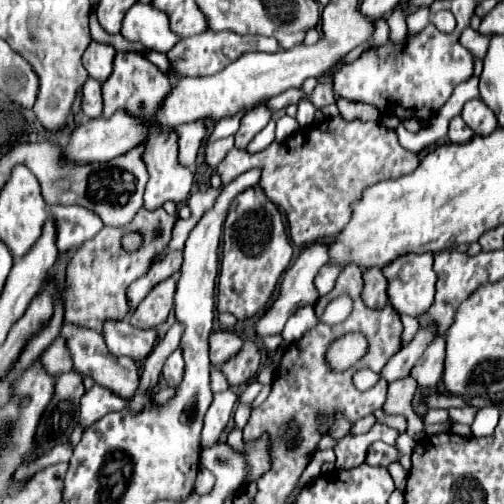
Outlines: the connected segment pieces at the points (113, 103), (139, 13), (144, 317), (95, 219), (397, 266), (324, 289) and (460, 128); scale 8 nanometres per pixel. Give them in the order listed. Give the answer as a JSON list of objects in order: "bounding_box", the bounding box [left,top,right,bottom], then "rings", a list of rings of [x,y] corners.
[{"bounding_box":[101,52,171,116],"rings":[[[117,52],[115,62],[113,62],[113,72],[101,84],[101,88],[103,88],[103,102],[105,102],[103,114],[105,116],[111,116],[119,108],[127,108],[127,112],[137,114],[137,116],[153,116],[155,108],[159,108],[159,100],[171,90],[171,80],[149,60],[141,58],[141,54]]]},{"bounding_box":[121,4,179,52],"rings":[[[133,4],[123,22],[121,22],[121,36],[131,42],[141,42],[149,50],[169,52],[179,38],[169,30],[167,16],[163,12],[151,8],[151,4]]]},{"bounding_box":[131,278,175,328],"rings":[[[167,278],[159,282],[135,308],[131,314],[131,326],[135,328],[157,328],[163,324],[173,310],[173,294],[175,294],[175,280]]]},{"bounding_box":[51,206,103,252],"rings":[[[51,206],[51,216],[57,226],[55,244],[59,252],[79,248],[83,240],[95,236],[97,228],[103,228],[103,222],[95,212],[79,206]]]},{"bounding_box":[383,254,437,316],"rings":[[[407,254],[383,268],[389,280],[389,302],[401,314],[421,316],[435,298],[437,276],[433,272],[433,254]]]},{"bounding_box":[315,266,343,296],"rings":[[[323,266],[319,270],[319,274],[315,276],[315,288],[317,288],[317,294],[319,296],[325,296],[327,292],[333,290],[333,284],[335,284],[335,276],[339,276],[343,268],[329,268],[329,266]]]},{"bounding_box":[449,116,475,144],"rings":[[[461,116],[451,120],[451,124],[449,124],[449,140],[451,142],[465,144],[471,140],[471,136],[475,136],[475,132],[471,132],[471,128],[467,128],[467,124],[463,124]]]}]

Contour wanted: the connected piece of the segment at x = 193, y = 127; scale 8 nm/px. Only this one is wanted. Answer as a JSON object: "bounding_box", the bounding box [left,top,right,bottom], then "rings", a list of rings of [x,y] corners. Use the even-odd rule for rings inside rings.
{"bounding_box":[175,124,205,168],"rings":[[[179,124],[175,132],[179,136],[179,162],[187,168],[195,168],[195,156],[205,138],[205,124]]]}

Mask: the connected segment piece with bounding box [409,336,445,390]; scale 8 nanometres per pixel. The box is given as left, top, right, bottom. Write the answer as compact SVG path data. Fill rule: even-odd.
M437 336L435 342L423 352L419 362L409 372L409 376L413 380L417 380L419 388L427 390L427 388L433 388L439 384L439 380L443 376L443 356L445 356L443 336Z

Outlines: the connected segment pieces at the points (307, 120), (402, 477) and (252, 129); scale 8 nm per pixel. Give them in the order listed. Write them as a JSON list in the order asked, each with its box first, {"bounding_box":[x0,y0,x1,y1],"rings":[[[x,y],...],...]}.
[{"bounding_box":[296,100,318,127],"rings":[[[301,100],[298,104],[296,120],[300,127],[303,124],[310,125],[315,121],[315,113],[318,109],[308,100]]]},{"bounding_box":[389,462,407,492],"rings":[[[395,462],[395,464],[389,466],[389,474],[395,480],[395,488],[403,492],[405,490],[405,484],[407,484],[407,472],[405,472],[405,468],[399,462]]]},{"bounding_box":[235,102,273,150],"rings":[[[265,102],[261,106],[255,106],[251,112],[247,112],[241,118],[241,128],[235,134],[235,148],[245,150],[245,146],[253,140],[253,136],[259,134],[267,126],[271,116],[273,116],[273,112],[267,108]]]}]

